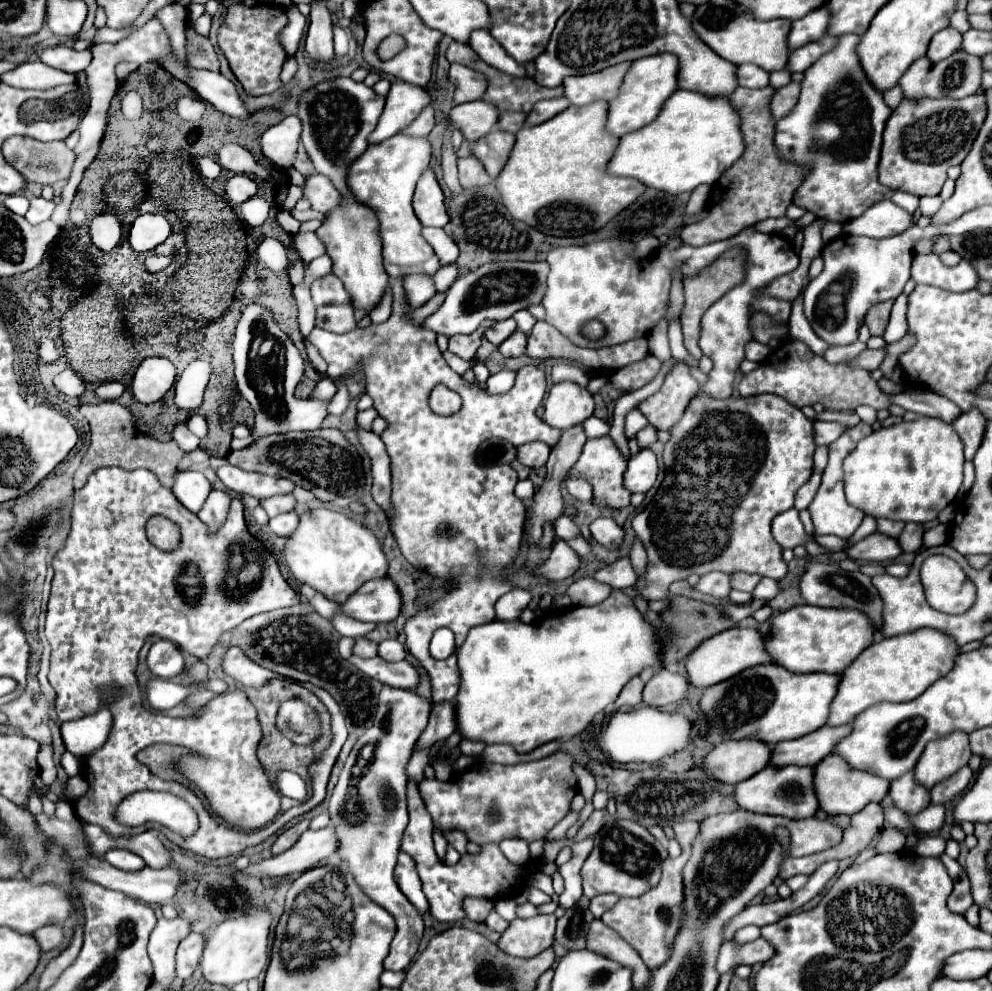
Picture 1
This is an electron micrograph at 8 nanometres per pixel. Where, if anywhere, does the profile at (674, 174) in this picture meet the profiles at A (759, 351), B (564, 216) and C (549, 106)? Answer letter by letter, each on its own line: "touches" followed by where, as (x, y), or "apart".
A: apart
B: touches (619, 175)
C: apart

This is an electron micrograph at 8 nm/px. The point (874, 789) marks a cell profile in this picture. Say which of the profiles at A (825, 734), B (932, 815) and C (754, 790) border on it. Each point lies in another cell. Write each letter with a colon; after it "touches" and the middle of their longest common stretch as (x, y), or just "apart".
A: touches (824, 758)
B: apart
C: touches (815, 789)

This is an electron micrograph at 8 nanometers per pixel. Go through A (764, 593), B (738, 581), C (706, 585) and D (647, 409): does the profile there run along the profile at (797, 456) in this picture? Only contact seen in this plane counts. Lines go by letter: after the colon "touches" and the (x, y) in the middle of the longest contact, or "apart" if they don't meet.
A: touches (770, 578)
B: touches (746, 573)
C: touches (715, 571)
D: touches (683, 411)

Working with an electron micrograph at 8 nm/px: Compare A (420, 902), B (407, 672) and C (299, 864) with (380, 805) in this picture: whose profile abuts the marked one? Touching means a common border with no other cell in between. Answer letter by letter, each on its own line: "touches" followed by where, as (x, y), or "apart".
A: touches (401, 890)
B: touches (398, 688)
C: touches (336, 837)

